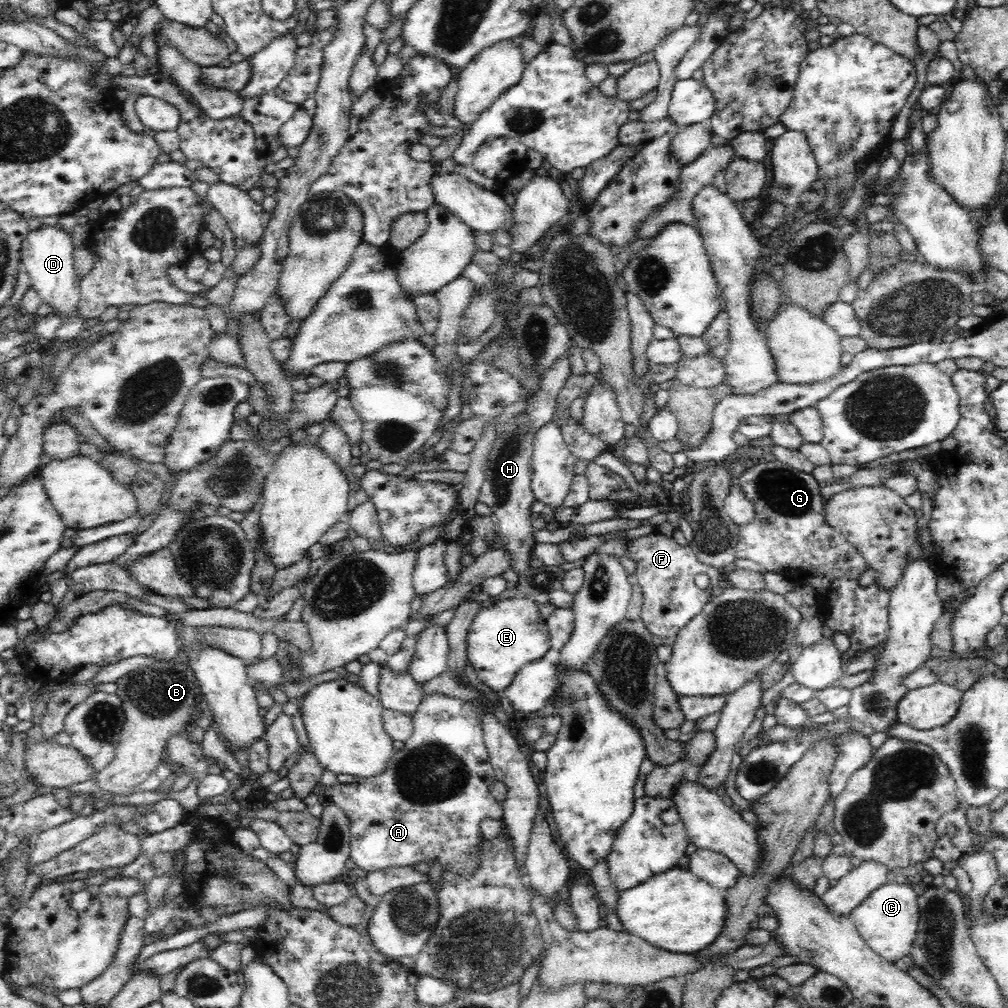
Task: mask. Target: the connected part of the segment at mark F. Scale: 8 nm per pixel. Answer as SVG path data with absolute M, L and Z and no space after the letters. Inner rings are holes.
M657 531L629 541L626 553L636 564L635 574L643 590L644 602L639 617L654 636L662 638L664 645L672 646L679 630L700 614L704 605L712 599L710 593L721 581L721 570L700 562L689 544L682 546L674 537L668 538ZM698 574L706 574L710 579L704 589L696 585L694 578Z

